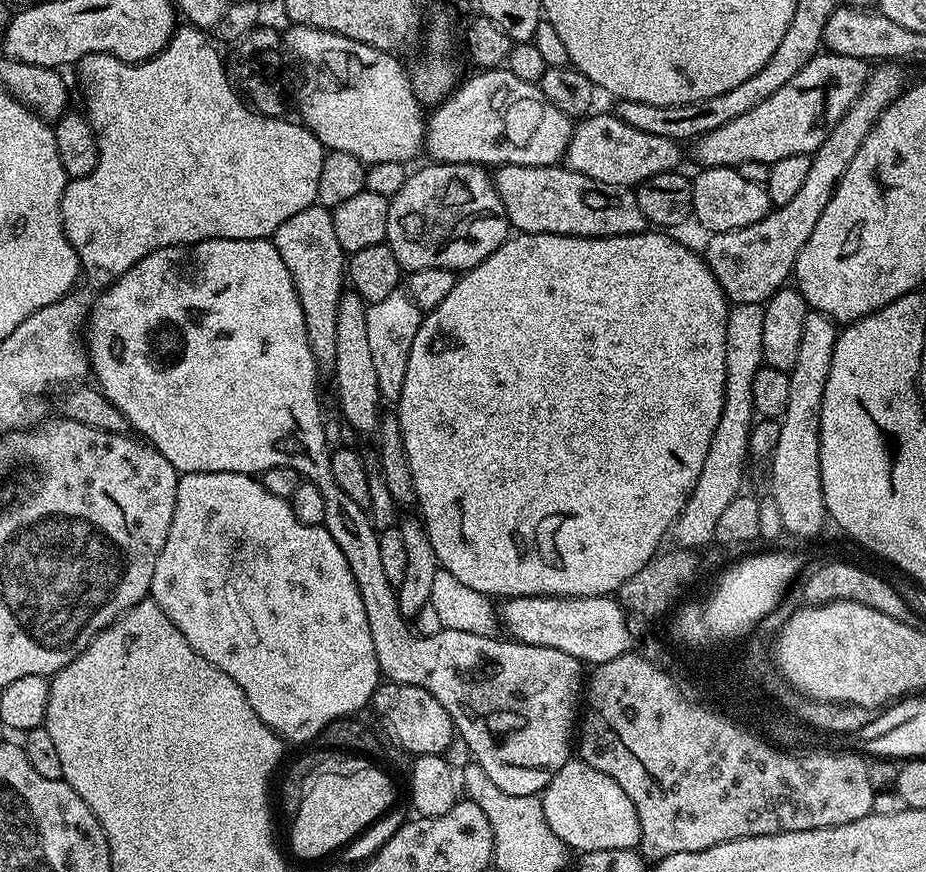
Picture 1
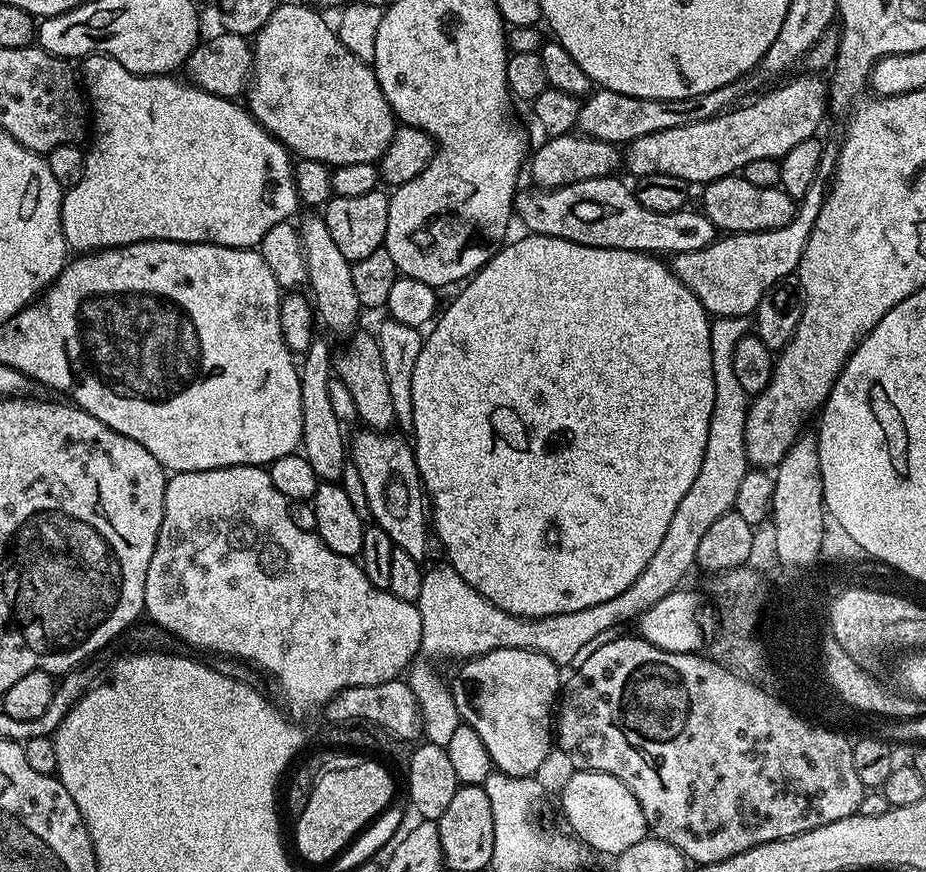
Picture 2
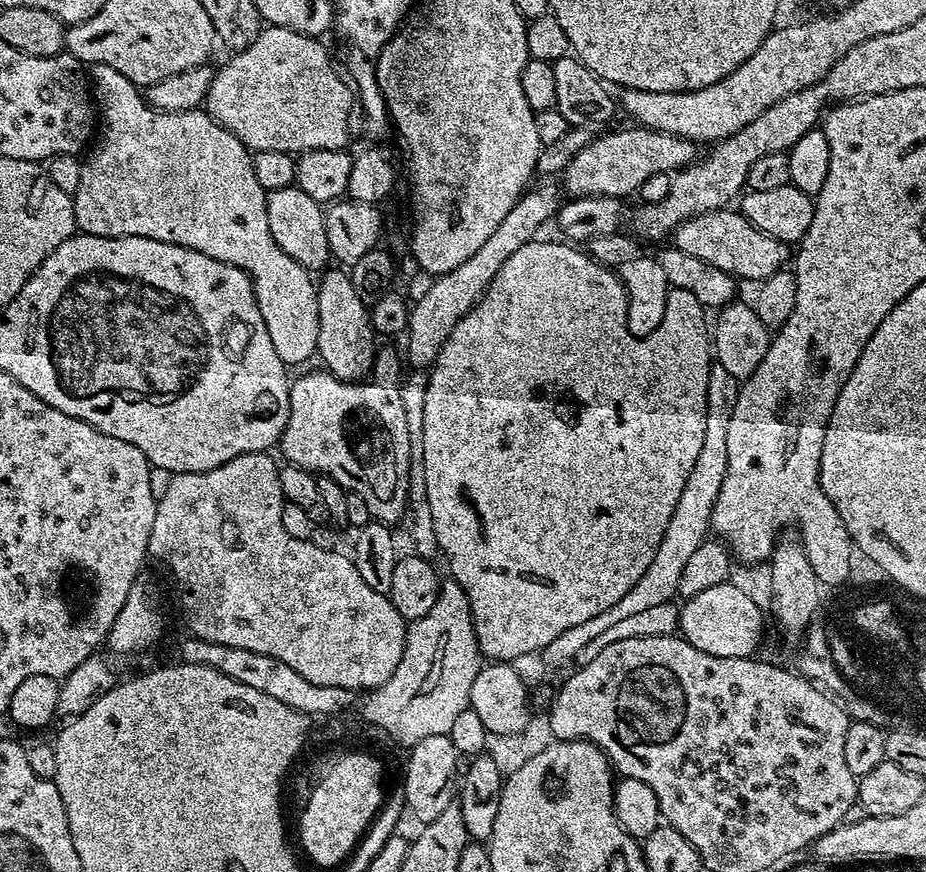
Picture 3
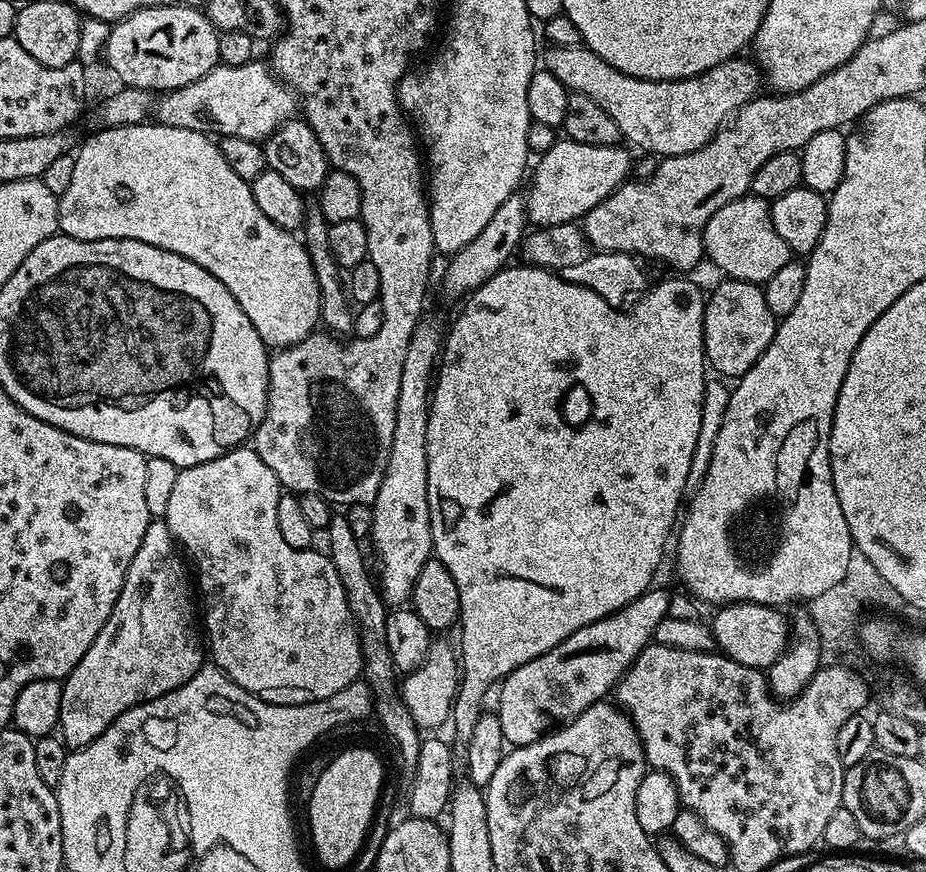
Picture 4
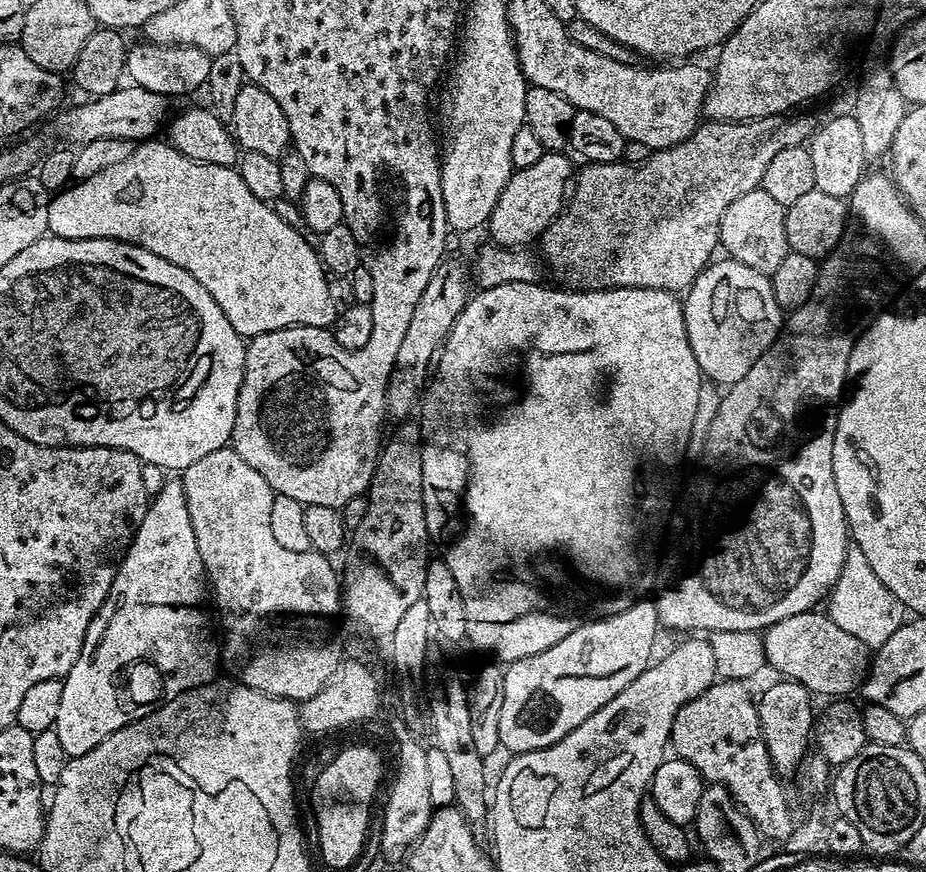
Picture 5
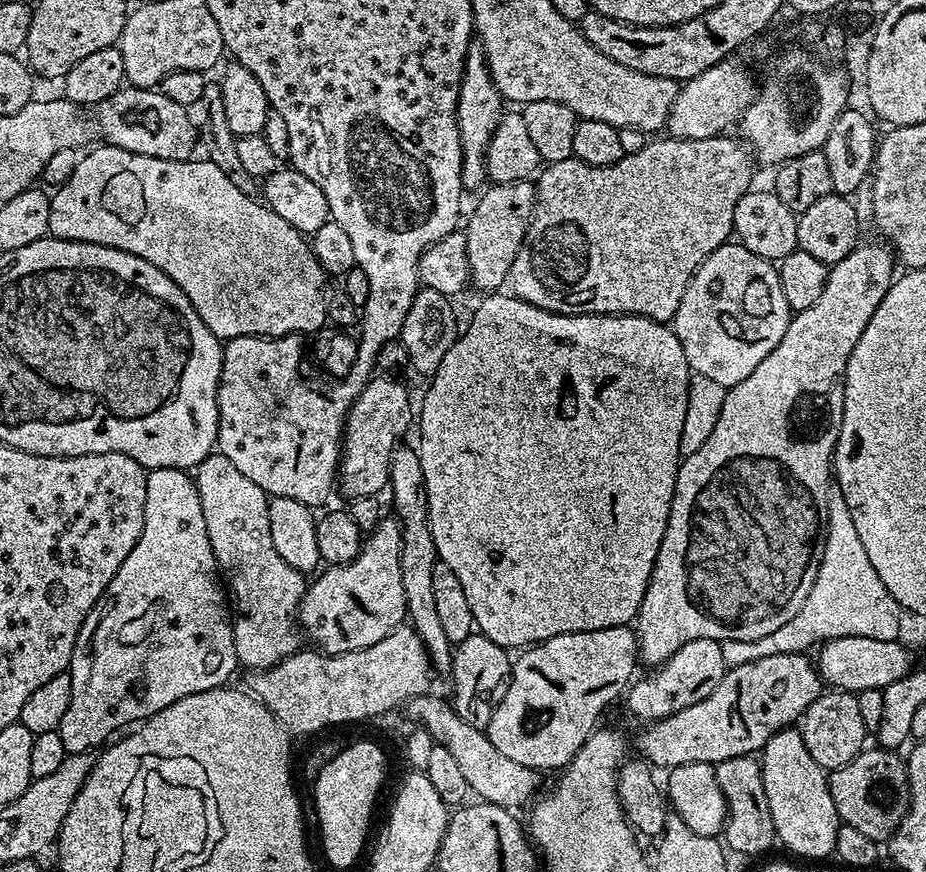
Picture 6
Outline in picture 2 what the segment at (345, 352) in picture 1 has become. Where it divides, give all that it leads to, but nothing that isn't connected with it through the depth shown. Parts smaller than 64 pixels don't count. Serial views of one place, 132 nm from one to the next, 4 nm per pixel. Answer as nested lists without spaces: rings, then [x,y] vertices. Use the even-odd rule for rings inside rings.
[[[308,214],[304,221],[299,221],[300,241],[304,247],[306,258],[306,270],[308,271],[307,287],[312,288],[310,299],[314,305],[315,315],[332,332],[344,332],[348,334],[357,327],[356,319],[362,315],[362,309],[358,302],[358,293],[354,290],[354,278],[352,277],[352,264],[338,250],[330,230],[326,230],[326,222],[323,215]]]

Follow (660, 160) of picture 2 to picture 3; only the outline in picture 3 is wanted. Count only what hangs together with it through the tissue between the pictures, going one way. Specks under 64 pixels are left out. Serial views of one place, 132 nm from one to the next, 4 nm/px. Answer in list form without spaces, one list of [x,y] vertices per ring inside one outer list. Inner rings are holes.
[[[631,127],[620,128],[617,132],[605,131],[600,134],[605,136],[597,135],[585,148],[578,150],[578,154],[574,154],[562,173],[562,188],[569,197],[632,196],[646,179],[664,173],[675,173],[697,159],[698,148],[693,141],[653,128]]]

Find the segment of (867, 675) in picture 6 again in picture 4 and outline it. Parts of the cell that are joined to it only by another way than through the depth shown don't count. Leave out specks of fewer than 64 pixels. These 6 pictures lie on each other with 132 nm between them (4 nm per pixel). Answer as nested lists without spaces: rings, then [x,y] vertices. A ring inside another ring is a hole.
[[[726,604],[717,607],[715,612],[716,617],[710,620],[713,641],[723,655],[728,656],[731,660],[738,662],[742,666],[766,670],[788,647],[790,620],[787,615],[784,617],[780,613],[783,611],[777,610],[775,607],[766,604]]]

